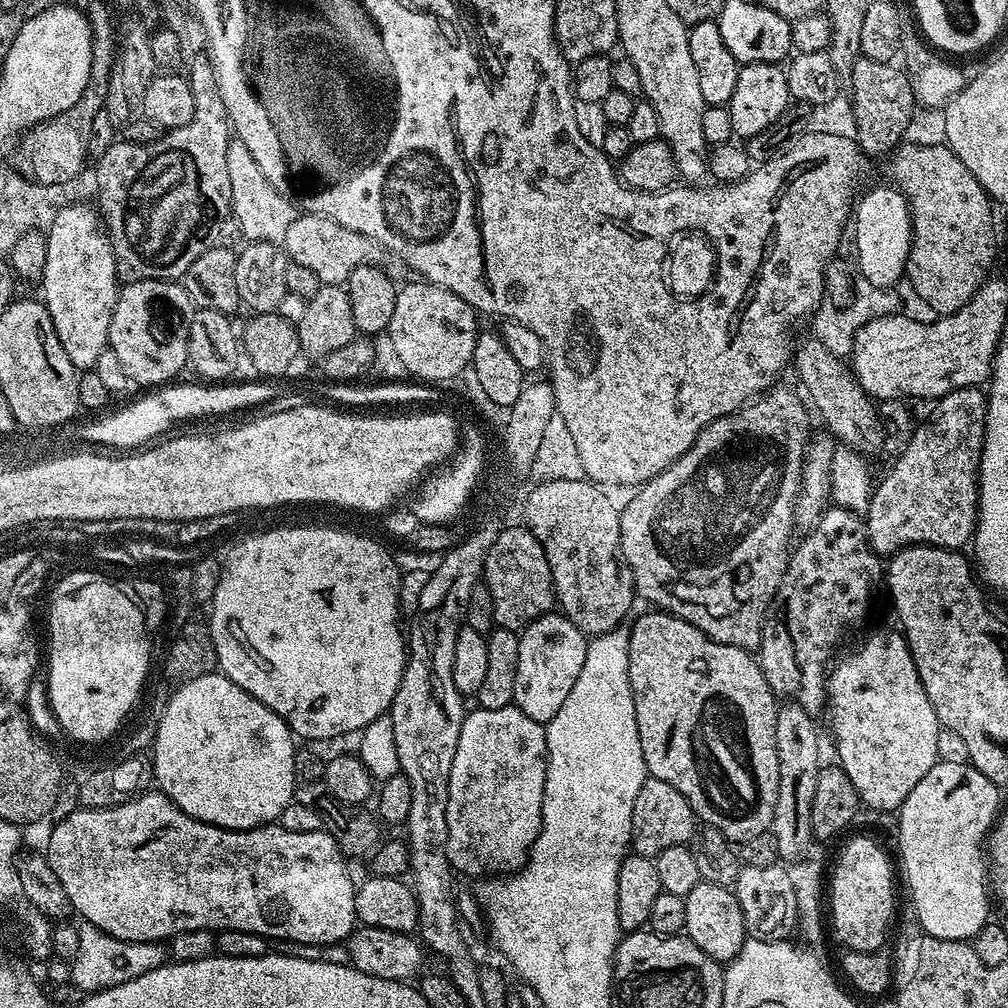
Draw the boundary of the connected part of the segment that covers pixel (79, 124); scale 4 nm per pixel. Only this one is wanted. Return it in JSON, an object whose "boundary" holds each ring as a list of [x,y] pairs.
{"boundary":[[[92,43],[90,77],[82,97],[78,98],[69,110],[52,119],[44,120],[23,133],[17,143],[17,146],[20,143],[18,149],[10,156],[13,169],[23,178],[28,172],[36,172],[36,168],[52,168],[52,164],[76,164],[80,172],[84,170],[88,160],[88,140],[94,119],[105,109],[110,76],[111,72],[104,72],[104,80],[96,80],[96,45]]]}

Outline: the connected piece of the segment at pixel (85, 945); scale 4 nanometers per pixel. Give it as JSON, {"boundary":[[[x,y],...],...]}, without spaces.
{"boundary":[[[87,922],[81,923],[78,929],[78,952],[70,961],[72,968],[70,980],[84,994],[100,992],[103,988],[113,988],[122,982],[128,982],[130,978],[161,968],[166,963],[166,948],[163,943],[150,940],[146,942],[119,940]]]}

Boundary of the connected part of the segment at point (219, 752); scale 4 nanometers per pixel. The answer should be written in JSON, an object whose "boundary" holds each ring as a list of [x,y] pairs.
{"boundary":[[[216,670],[202,678],[194,678],[194,682],[179,685],[173,692],[176,693],[169,698],[168,704],[163,705],[156,739],[150,747],[155,787],[186,814],[219,828],[243,830],[279,821],[285,806],[293,803],[298,787],[294,770],[298,744],[288,723]]]}

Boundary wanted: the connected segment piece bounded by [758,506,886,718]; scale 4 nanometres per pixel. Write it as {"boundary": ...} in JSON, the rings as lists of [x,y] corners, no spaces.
{"boundary":[[[829,506],[824,509],[816,525],[807,529],[805,536],[808,537],[791,549],[788,569],[776,592],[776,599],[772,601],[770,615],[765,619],[764,628],[760,632],[758,659],[766,682],[773,692],[802,706],[802,710],[816,718],[819,717],[819,712],[821,715],[825,711],[828,703],[828,674],[830,661],[833,659],[832,651],[839,646],[844,628],[856,628],[867,618],[868,607],[872,604],[872,588],[876,592],[885,591],[886,564],[868,541],[868,525],[861,513]]]}

